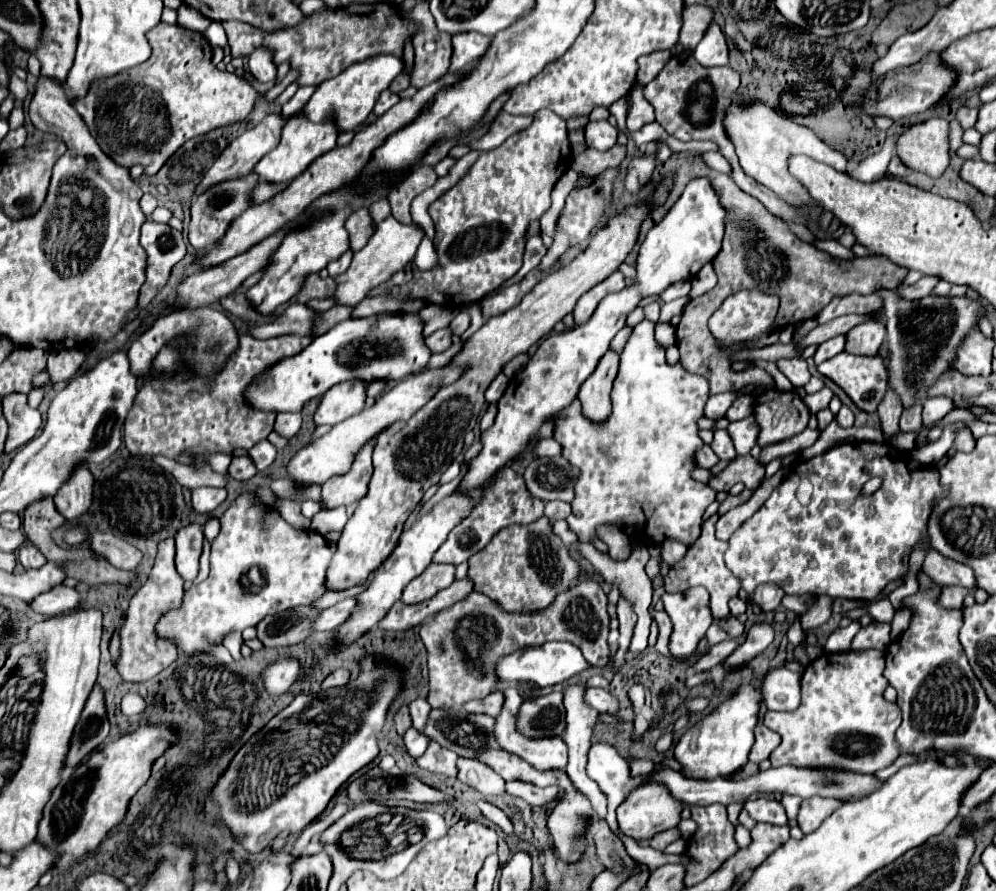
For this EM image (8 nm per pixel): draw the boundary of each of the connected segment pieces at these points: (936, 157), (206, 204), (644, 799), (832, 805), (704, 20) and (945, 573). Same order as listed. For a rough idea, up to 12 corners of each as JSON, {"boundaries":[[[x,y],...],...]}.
{"boundaries":[[[932,117],[898,139],[912,169],[940,177],[950,165],[950,123]],[[258,175],[226,181],[194,199],[188,239],[210,249],[250,207]],[[646,783],[616,809],[618,829],[634,841],[680,823],[682,803]],[[804,799],[798,825],[816,831],[842,805],[840,799]],[[688,5],[680,29],[684,51],[694,47],[710,27],[714,11]],[[928,549],[922,571],[942,587],[974,587],[968,565]]]}

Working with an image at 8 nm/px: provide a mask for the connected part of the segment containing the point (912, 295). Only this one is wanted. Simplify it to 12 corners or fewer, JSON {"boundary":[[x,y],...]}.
{"boundary":[[922,275],[914,285],[900,289],[902,297],[914,301],[932,293],[938,275]]}

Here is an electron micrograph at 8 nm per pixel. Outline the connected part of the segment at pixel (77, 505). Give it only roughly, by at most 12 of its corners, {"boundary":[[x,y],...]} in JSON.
{"boundary":[[78,467],[54,497],[54,505],[68,521],[90,511],[94,477]]}

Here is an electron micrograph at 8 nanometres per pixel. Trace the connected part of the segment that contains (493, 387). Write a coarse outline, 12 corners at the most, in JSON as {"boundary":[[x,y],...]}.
{"boundary":[[501,372],[485,392],[485,399],[497,402],[509,379]]}

